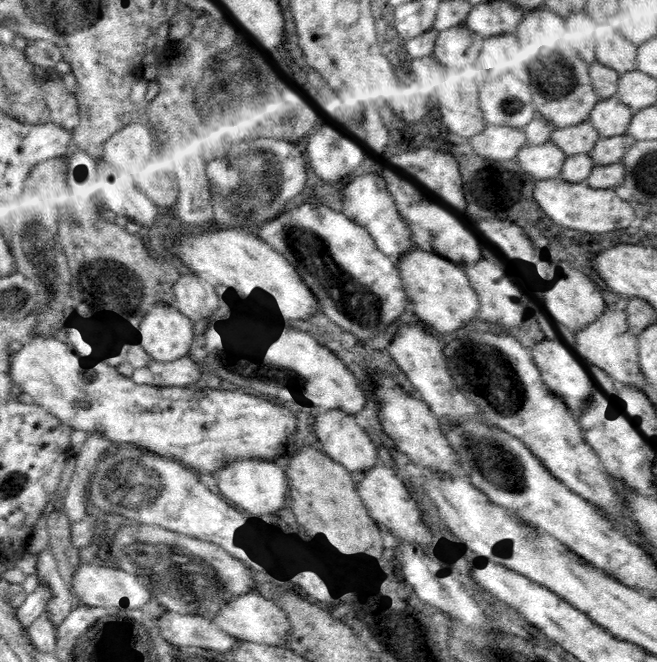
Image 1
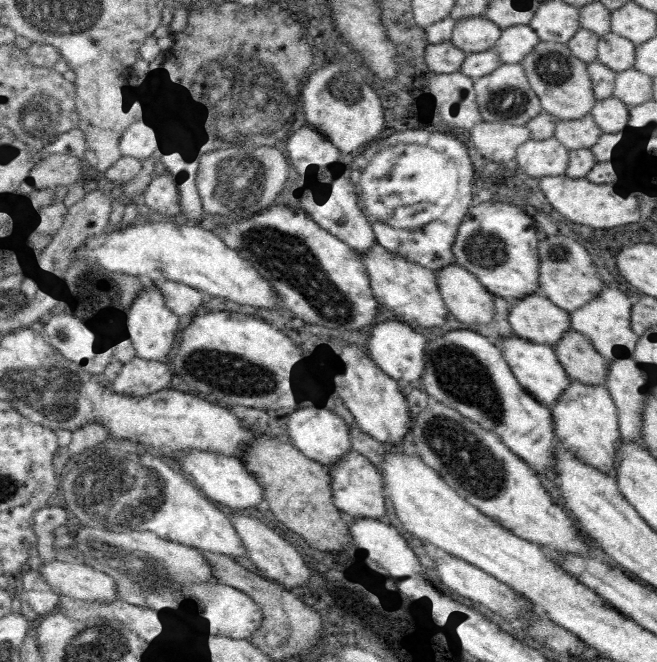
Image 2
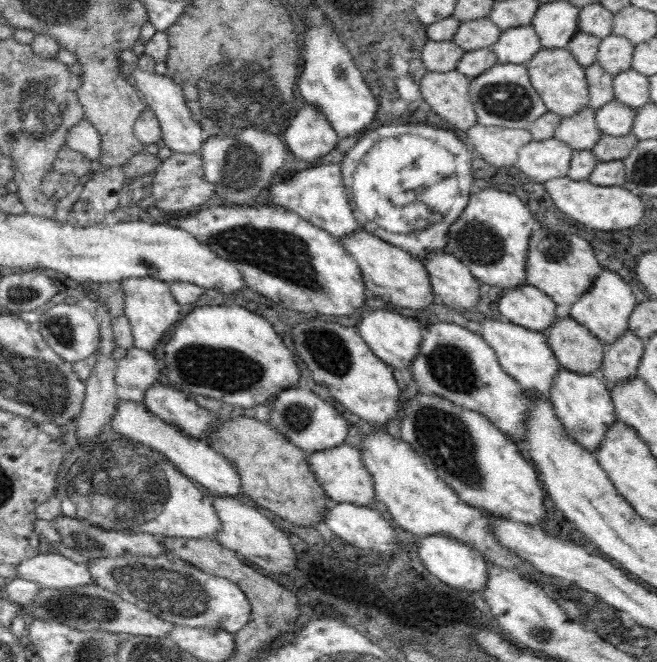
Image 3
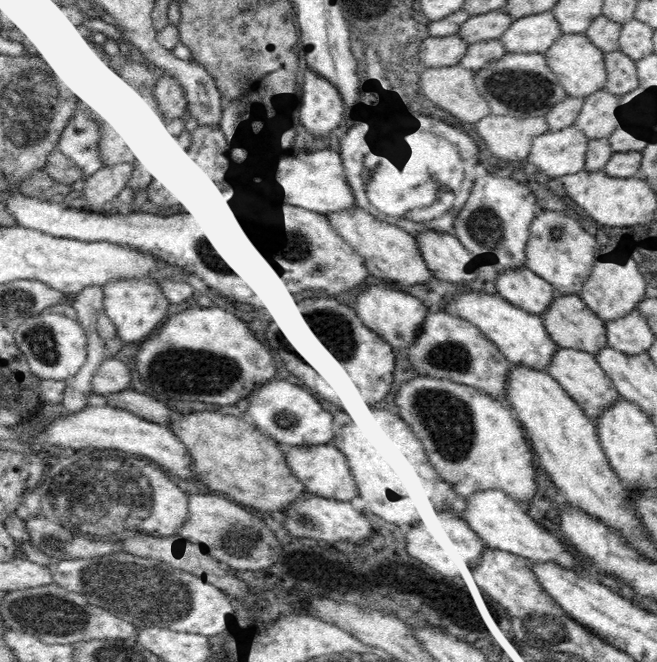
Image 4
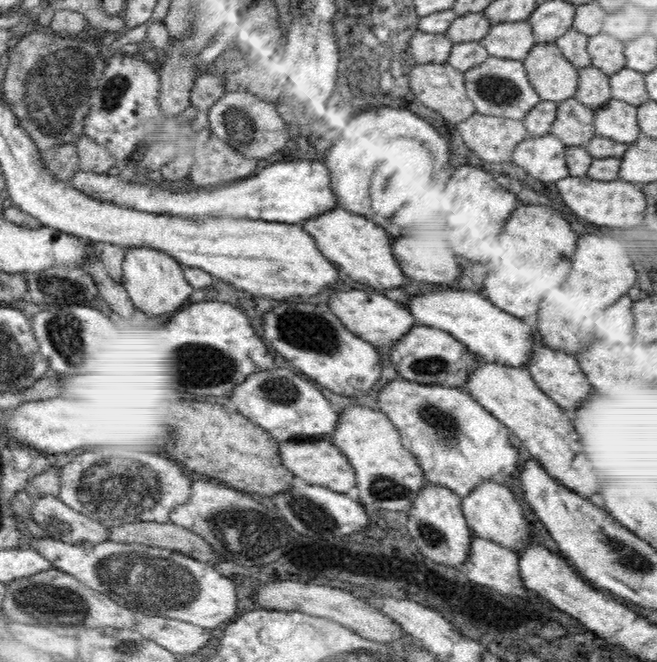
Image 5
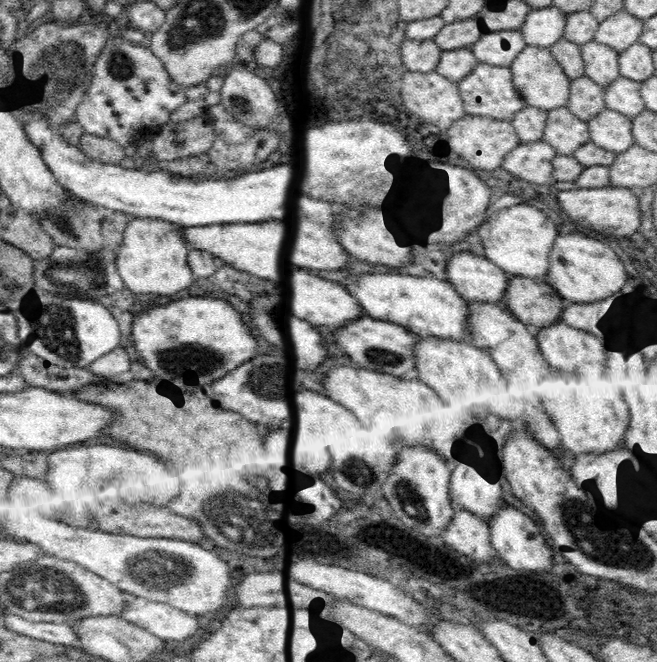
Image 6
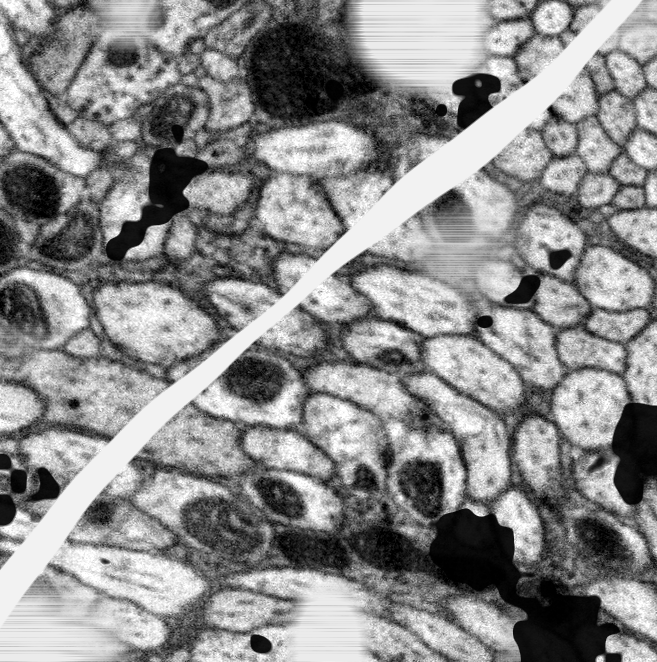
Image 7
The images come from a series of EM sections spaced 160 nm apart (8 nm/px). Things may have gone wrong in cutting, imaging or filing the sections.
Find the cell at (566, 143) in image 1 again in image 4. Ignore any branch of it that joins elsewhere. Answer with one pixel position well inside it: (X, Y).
(599, 117)

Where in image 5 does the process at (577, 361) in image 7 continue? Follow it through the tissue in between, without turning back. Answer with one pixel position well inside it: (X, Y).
(628, 377)

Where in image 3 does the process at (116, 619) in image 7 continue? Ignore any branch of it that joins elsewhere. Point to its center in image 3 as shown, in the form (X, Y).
(213, 647)

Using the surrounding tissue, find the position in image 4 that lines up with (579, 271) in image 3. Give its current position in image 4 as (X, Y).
(585, 266)

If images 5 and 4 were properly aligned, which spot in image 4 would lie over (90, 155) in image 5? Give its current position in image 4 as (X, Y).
(68, 161)

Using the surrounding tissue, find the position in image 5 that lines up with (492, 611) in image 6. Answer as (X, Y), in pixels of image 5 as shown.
(500, 619)

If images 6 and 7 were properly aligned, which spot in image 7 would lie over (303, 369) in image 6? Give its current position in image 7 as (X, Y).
(336, 376)

